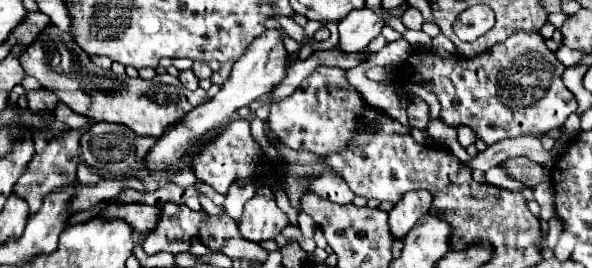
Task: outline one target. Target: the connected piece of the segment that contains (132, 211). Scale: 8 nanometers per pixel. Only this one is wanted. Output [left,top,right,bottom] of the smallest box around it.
[101,202,159,232]

